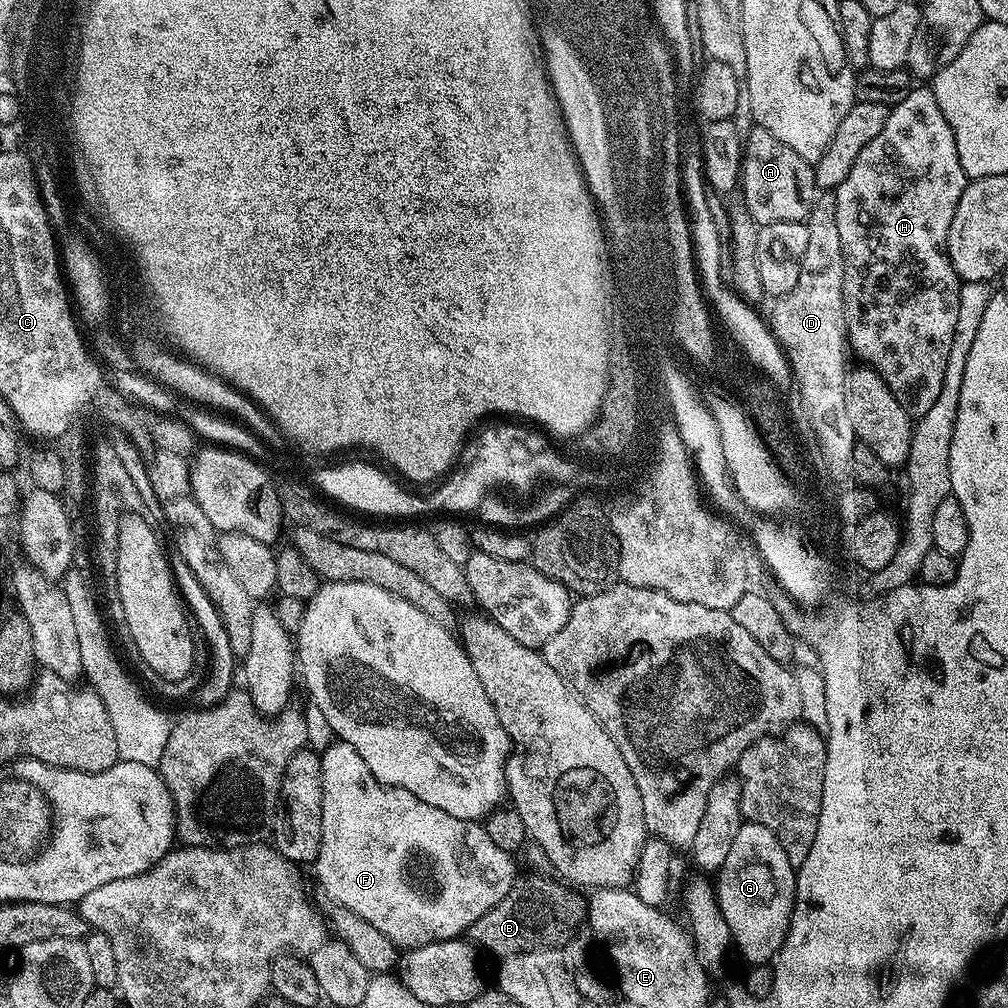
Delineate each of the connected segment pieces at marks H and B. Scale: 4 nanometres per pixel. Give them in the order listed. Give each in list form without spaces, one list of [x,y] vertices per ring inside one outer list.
[[[920,86],[913,87],[911,94],[906,98],[902,98],[902,102],[891,105],[886,120],[886,126],[882,126],[882,134],[878,134],[878,138],[874,138],[874,142],[869,142],[866,150],[862,150],[862,154],[858,154],[858,158],[854,162],[854,166],[850,166],[850,174],[846,174],[846,178],[834,189],[836,197],[836,213],[838,214],[838,235],[842,238],[842,250],[844,251],[844,281],[842,282],[842,298],[844,299],[844,317],[846,318],[846,330],[848,331],[848,346],[854,353],[856,351],[857,361],[863,362],[867,367],[876,371],[881,378],[888,383],[888,389],[894,394],[894,398],[898,398],[900,405],[907,410],[908,415],[913,418],[919,418],[926,414],[926,410],[930,410],[930,406],[934,406],[934,402],[938,399],[938,394],[942,391],[942,378],[946,375],[946,361],[950,359],[950,346],[954,342],[954,326],[958,326],[958,306],[960,305],[960,285],[962,283],[959,276],[956,275],[954,266],[948,257],[948,231],[950,230],[950,222],[954,222],[954,210],[958,210],[958,198],[962,198],[962,190],[968,185],[968,175],[962,170],[962,162],[958,162],[958,146],[954,146],[954,130],[950,130],[950,122],[946,122],[946,114],[942,114],[941,108],[938,107],[938,98],[934,98],[931,87]]]
[[[540,876],[517,879],[506,898],[498,902],[498,906],[486,910],[478,922],[467,928],[467,939],[477,949],[485,948],[495,958],[517,956],[523,952],[556,950],[561,947],[559,944],[567,945],[573,939],[571,936],[576,930],[576,924],[585,923],[586,900],[579,891],[565,886],[559,879],[551,879],[543,880]]]

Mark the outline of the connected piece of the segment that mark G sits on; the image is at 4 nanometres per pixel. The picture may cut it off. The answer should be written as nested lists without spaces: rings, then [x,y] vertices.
[[[741,824],[730,854],[726,854],[726,862],[715,877],[714,889],[735,947],[740,947],[749,965],[767,965],[784,945],[796,901],[796,873],[786,850],[782,850],[782,842],[766,826]]]

